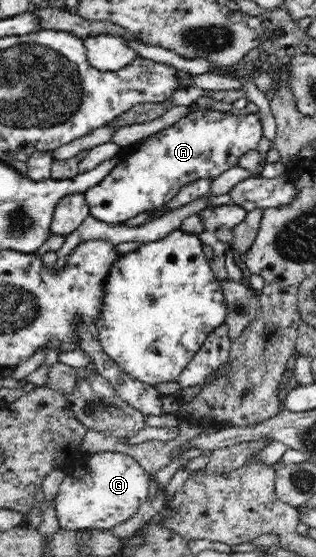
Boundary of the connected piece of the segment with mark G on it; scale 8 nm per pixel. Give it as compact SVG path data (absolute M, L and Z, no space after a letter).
M121 452L91 454L71 474L64 476L54 498L61 529L109 529L131 518L149 494L150 476L131 457Z

